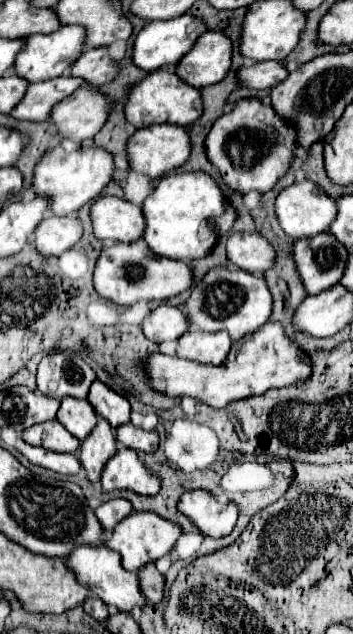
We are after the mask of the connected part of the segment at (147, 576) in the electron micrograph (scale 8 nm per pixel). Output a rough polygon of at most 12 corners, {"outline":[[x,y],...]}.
{"outline":[[155,564],[137,572],[149,604],[161,602],[165,582]]}

